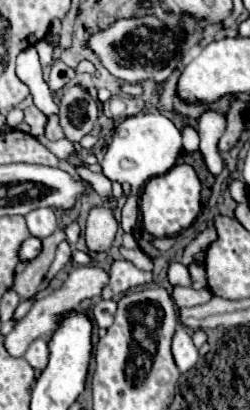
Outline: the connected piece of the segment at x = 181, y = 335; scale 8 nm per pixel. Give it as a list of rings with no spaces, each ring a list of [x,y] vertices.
[[[183,325],[177,327],[177,333],[173,337],[173,357],[175,357],[181,373],[189,371],[197,363],[197,357],[199,357],[197,347],[193,345],[193,339]]]

